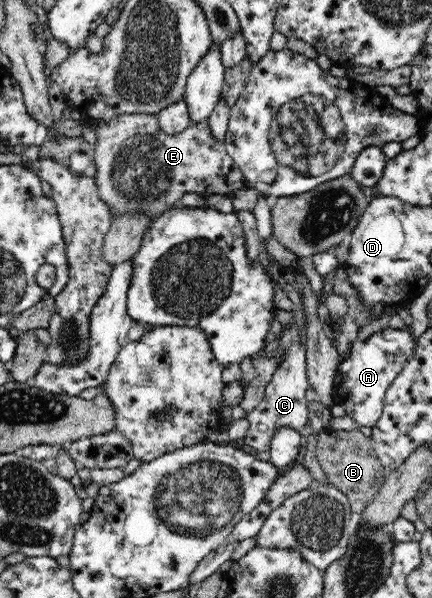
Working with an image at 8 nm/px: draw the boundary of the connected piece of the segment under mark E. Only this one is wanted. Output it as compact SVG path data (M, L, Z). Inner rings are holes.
M134 112L123 113L110 119L99 119L93 128L98 136L94 154L97 174L94 179L98 186L98 194L112 210L113 214L142 210L152 217L158 217L172 206L182 205L180 197L184 193L230 194L249 186L249 181L234 160L226 153L224 143L214 138L210 131L209 118L190 125L182 133L170 135L162 131L158 116L155 113Z

